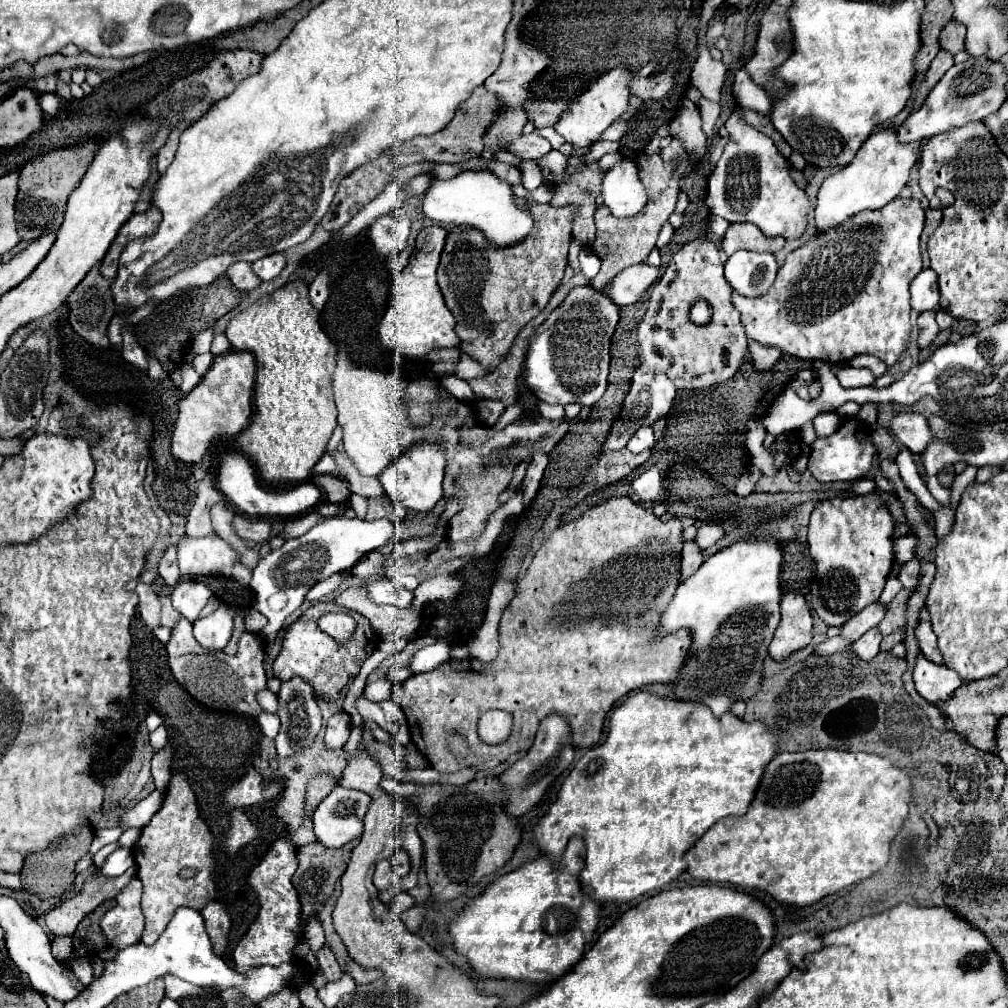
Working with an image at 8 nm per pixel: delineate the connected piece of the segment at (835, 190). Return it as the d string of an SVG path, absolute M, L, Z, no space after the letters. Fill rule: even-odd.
M891 127L871 133L857 151L855 159L845 169L829 175L823 181L815 207L817 229L827 231L863 209L879 209L895 199L909 181L909 173L917 163L919 147L921 141L917 141L917 145L901 145L901 141L897 141L897 129Z

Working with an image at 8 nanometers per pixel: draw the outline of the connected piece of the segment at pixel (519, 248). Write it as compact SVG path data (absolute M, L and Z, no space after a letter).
M527 199L533 229L517 245L501 249L491 247L479 229L449 229L437 269L437 281L447 307L457 319L455 331L461 339L461 351L483 363L487 371L493 371L499 365L521 327L539 315L563 279L575 209L575 205L553 207Z

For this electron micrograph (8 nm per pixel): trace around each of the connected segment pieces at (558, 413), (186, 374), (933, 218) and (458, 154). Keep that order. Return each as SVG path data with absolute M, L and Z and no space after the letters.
M539 403L539 415L545 417L545 419L561 419L565 413L563 413L563 407L561 405L549 405L549 403Z
M183 367L183 383L181 383L183 393L189 393L199 381L201 381L201 375L197 375L193 367Z
M927 209L927 219L925 219L925 229L923 229L923 235L921 235L921 251L923 251L923 269L929 267L929 255L927 255L927 239L931 237L931 233L939 227L941 223L941 211L939 209Z
M483 85L477 87L467 101L463 101L455 113L455 119L435 135L417 137L407 143L407 151L419 151L419 161L437 161L437 163L459 163L471 157L479 157L483 151L483 135L489 125L497 119L499 99L495 93L489 93Z

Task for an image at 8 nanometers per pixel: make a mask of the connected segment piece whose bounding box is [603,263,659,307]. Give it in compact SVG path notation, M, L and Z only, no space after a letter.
M633 265L629 269L623 269L605 289L603 293L611 297L619 307L631 305L641 299L641 295L657 281L659 269L651 265Z

